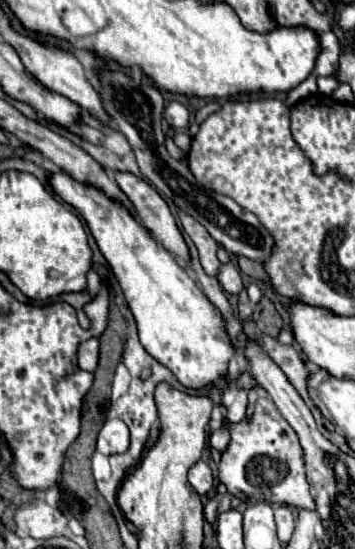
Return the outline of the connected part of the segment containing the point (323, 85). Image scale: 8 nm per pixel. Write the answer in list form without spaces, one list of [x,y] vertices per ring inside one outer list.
[[[317,77],[317,86],[319,91],[326,96],[330,96],[332,92],[338,87],[339,83],[334,77]]]

